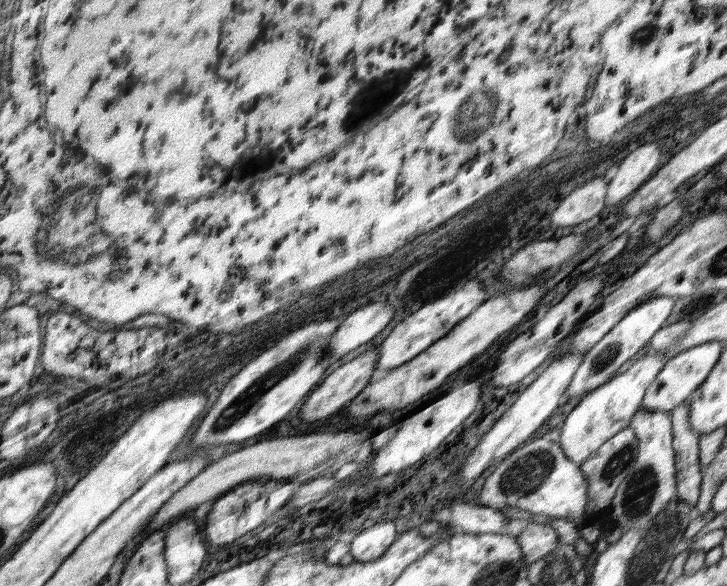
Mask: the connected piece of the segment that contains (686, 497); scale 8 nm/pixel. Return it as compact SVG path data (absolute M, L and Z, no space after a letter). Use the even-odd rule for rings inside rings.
M682 402L670 410L673 428L677 499L696 508L701 491L703 468L699 461L700 435L689 426L689 406Z

